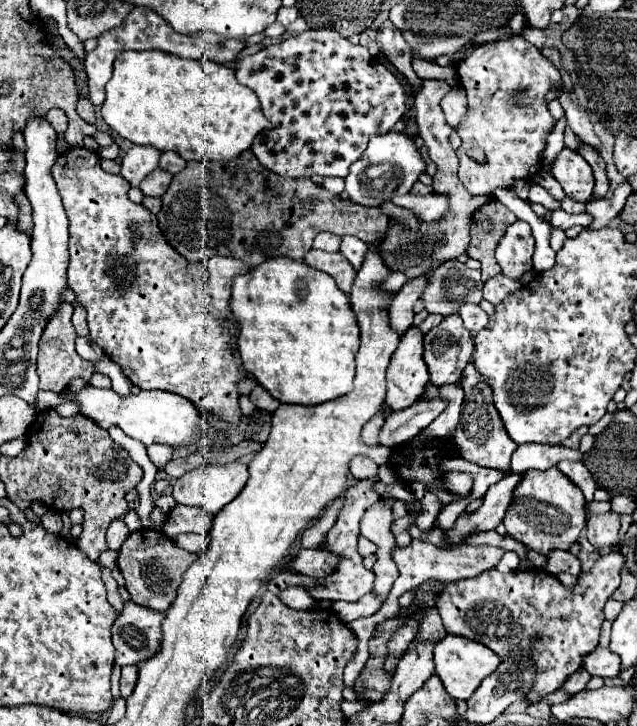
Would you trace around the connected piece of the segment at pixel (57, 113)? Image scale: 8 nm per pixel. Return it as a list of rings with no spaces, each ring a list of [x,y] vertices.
[[[51,109],[45,117],[51,121],[53,127],[57,127],[57,133],[65,133],[67,131],[67,115],[65,115],[65,111]]]

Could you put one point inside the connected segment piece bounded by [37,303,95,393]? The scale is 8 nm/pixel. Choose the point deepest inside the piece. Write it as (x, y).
(58, 364)

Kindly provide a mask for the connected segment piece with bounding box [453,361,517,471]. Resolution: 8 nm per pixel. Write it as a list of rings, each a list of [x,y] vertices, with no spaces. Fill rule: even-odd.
[[[469,361],[465,371],[463,371],[461,387],[465,391],[465,399],[463,399],[463,407],[461,407],[461,419],[459,419],[455,437],[453,437],[457,447],[459,447],[459,451],[461,451],[461,457],[471,461],[471,463],[477,463],[481,467],[493,467],[493,469],[507,471],[511,455],[517,449],[517,445],[515,445],[515,441],[509,437],[509,433],[503,427],[501,415],[499,415],[499,411],[497,411],[497,407],[493,403],[491,385],[477,371],[473,361]]]

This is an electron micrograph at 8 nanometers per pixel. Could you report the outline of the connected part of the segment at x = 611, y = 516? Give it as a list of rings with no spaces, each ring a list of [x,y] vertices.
[[[613,511],[595,515],[591,513],[587,517],[587,539],[591,541],[593,547],[601,549],[601,547],[611,547],[611,545],[619,545],[619,517]]]

